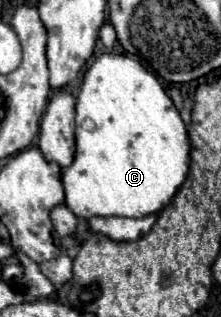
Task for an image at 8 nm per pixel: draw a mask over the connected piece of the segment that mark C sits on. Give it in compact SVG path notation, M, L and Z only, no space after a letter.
M101 54L85 72L75 118L75 158L63 168L65 206L77 218L141 218L165 208L189 172L185 124L157 76L128 54Z

